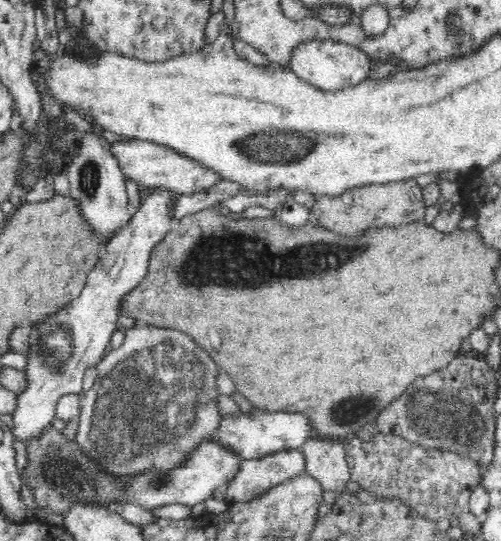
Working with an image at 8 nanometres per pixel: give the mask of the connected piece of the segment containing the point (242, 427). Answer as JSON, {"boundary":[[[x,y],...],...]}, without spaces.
{"boundary":[[[263,412],[257,417],[250,417],[250,415],[240,413],[238,416],[224,416],[222,427],[220,427],[220,431],[218,431],[217,435],[214,435],[212,440],[226,444],[226,446],[238,452],[245,461],[258,460],[276,452],[300,449],[310,439],[312,428],[312,418],[306,412]]]}

